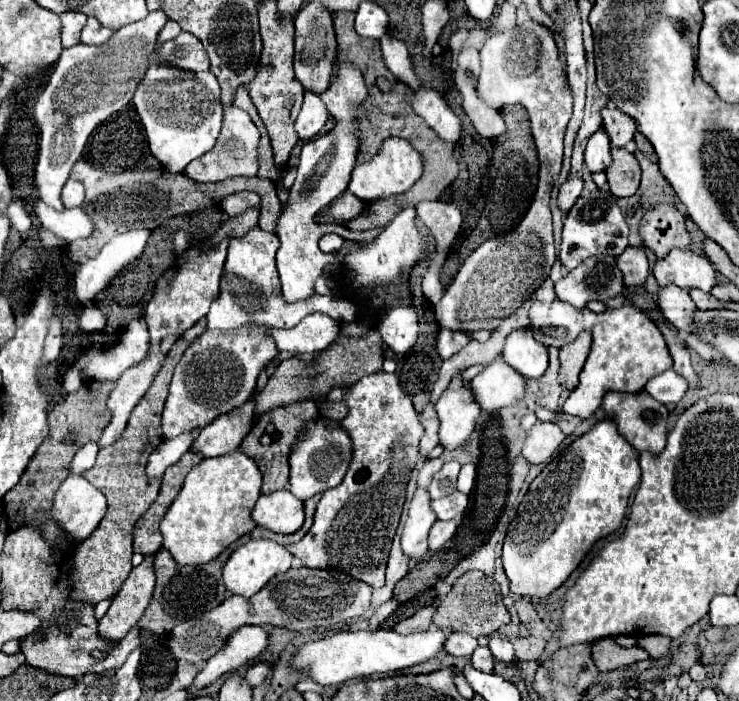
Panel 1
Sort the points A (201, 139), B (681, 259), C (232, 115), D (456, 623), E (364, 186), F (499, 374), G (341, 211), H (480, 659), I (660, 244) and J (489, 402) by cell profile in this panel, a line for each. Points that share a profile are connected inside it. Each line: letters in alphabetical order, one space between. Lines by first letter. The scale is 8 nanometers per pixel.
A
B
C
D
E
F J
G
H
I

